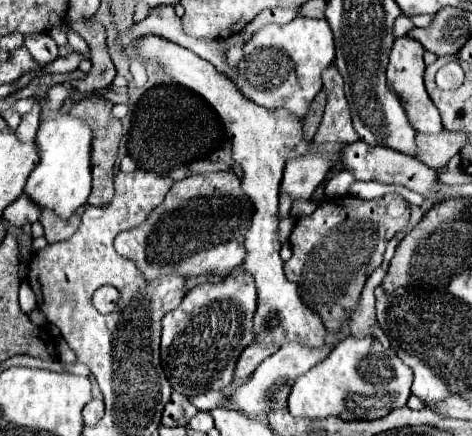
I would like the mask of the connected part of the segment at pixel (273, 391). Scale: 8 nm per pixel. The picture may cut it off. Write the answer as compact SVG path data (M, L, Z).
M284 345L284 347L280 347L268 359L264 359L262 365L258 365L258 369L252 373L252 377L244 385L236 387L230 393L228 407L236 409L240 413L246 413L250 419L266 417L274 409L284 409L286 403L288 403L288 395L290 395L290 389L292 389L294 381L300 375L304 375L308 369L312 369L316 363L320 363L324 357L328 357L332 347L334 345L324 345L320 349L308 349L304 345Z

